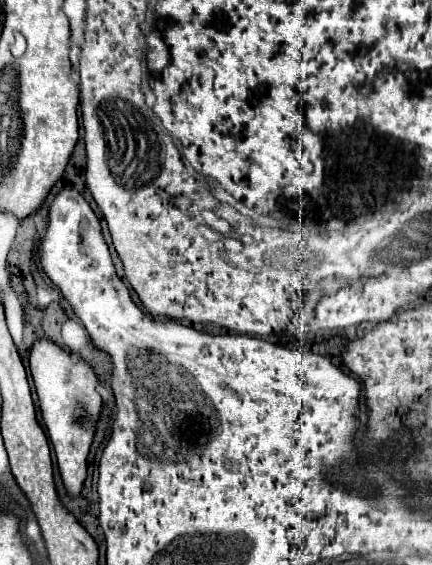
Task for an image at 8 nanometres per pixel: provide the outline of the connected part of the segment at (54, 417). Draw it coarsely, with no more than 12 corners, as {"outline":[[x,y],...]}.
{"outline":[[51,340],[29,366],[65,488],[77,496],[101,412],[97,376]]}

